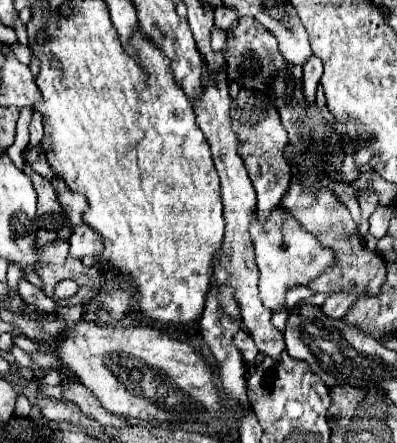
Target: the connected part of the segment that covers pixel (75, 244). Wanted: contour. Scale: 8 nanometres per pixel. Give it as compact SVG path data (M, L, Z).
M81 224L81 226L73 228L73 234L71 234L69 242L71 242L69 252L75 258L85 258L85 256L99 258L99 252L103 252L101 236L93 228L89 228L87 224Z

